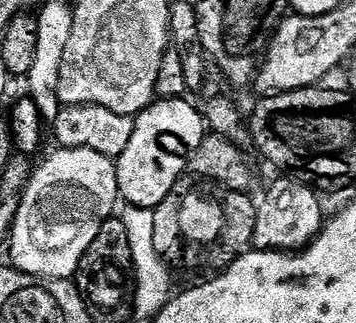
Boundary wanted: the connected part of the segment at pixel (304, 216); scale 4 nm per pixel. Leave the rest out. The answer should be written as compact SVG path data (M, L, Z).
M282 177L266 191L266 196L257 204L253 246L259 251L298 253L310 246L322 233L322 203L315 188L293 178Z

